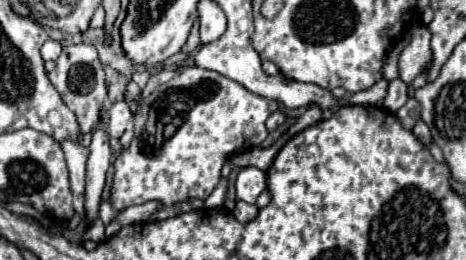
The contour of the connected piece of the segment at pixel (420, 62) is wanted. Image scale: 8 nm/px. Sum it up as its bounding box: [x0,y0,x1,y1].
[399,21,431,85]

